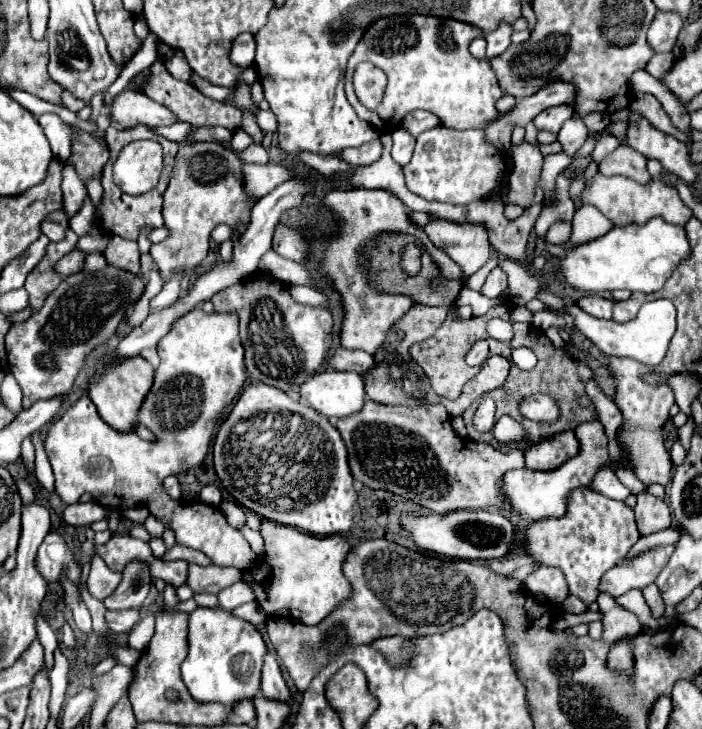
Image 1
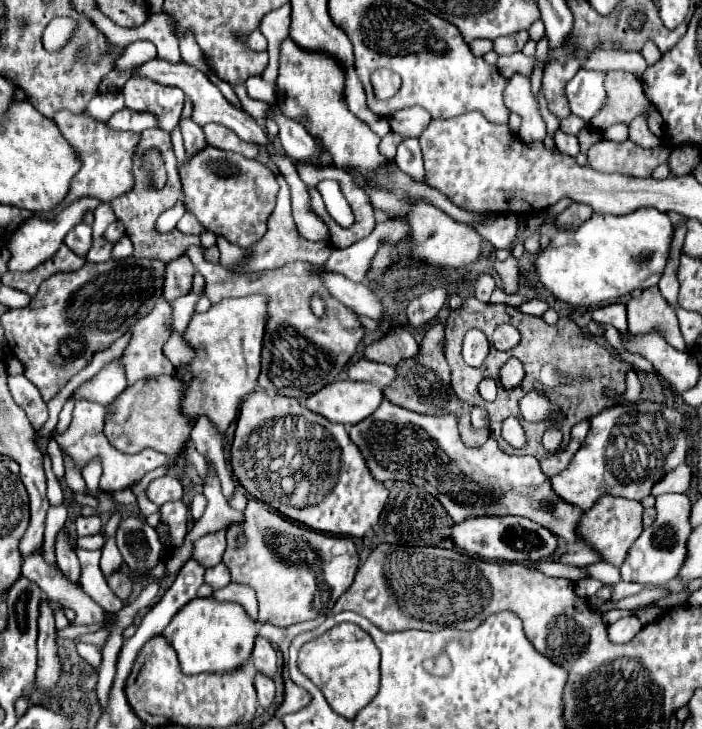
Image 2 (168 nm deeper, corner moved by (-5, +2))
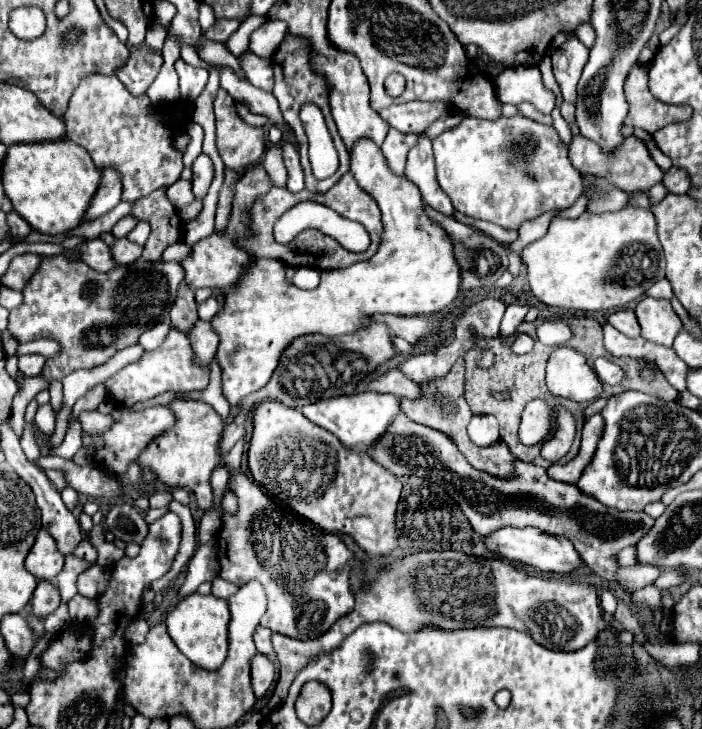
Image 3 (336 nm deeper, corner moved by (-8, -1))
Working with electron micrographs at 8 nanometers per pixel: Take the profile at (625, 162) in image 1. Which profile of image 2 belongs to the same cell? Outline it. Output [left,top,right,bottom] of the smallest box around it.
[587,139,671,177]

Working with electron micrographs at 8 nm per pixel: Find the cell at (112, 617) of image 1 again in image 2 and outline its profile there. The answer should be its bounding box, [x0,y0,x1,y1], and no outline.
[23,547,105,625]

